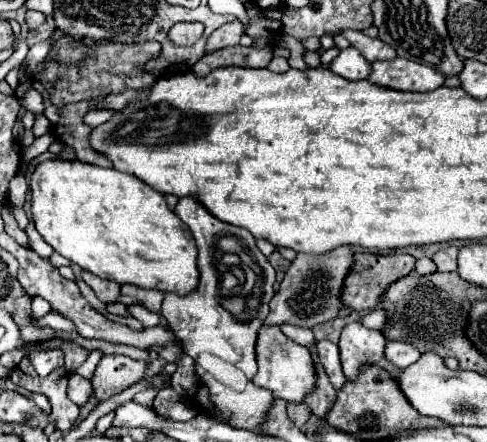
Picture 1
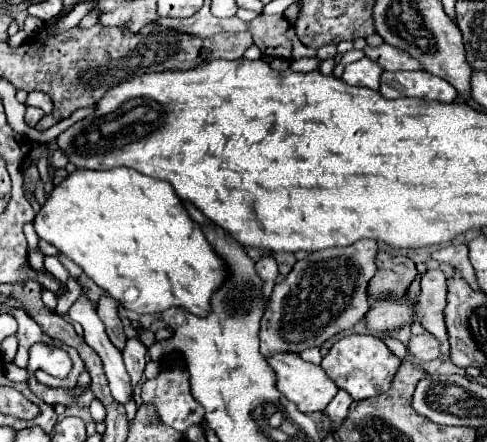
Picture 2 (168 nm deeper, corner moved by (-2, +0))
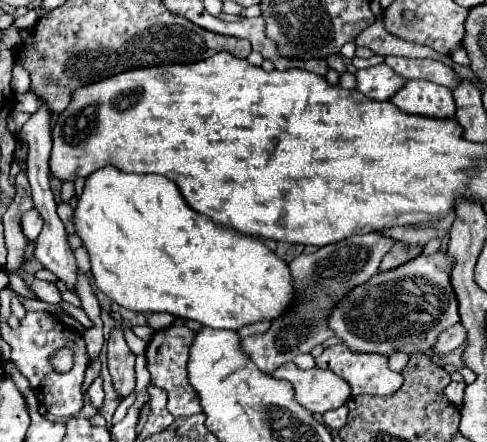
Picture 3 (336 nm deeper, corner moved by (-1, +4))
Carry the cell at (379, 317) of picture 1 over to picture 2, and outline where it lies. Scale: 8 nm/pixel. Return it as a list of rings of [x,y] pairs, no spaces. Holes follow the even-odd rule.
[[[383,335],[381,339],[383,339],[383,341],[385,341],[385,345],[391,349],[391,353],[393,353],[393,355],[397,355],[399,359],[403,359],[403,357],[405,357],[405,345],[403,345],[401,341],[397,341],[397,339],[395,339],[395,337],[391,337],[391,335]]]

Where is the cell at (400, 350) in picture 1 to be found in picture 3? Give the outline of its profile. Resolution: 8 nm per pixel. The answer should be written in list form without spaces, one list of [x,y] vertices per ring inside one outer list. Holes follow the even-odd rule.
[[[458,323],[458,325],[446,329],[446,331],[438,337],[438,343],[436,343],[436,347],[434,347],[434,353],[446,355],[446,353],[454,351],[456,347],[460,347],[460,345],[464,345],[464,343],[466,343],[466,329],[462,327],[462,323]]]

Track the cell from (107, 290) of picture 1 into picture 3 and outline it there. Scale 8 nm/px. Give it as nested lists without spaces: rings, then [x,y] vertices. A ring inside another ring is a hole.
[[[114,329],[108,339],[108,369],[112,375],[112,385],[118,397],[128,397],[136,389],[136,375],[134,375],[134,353],[128,349],[124,341],[124,333]]]

